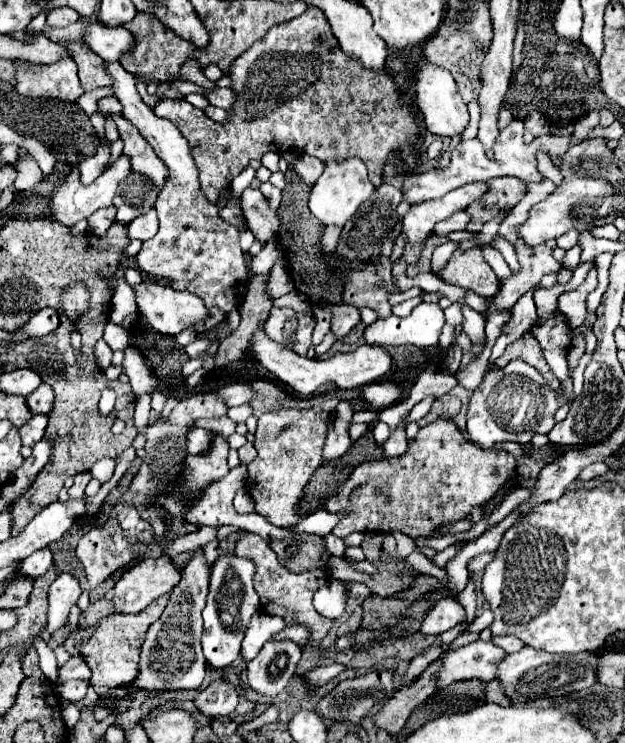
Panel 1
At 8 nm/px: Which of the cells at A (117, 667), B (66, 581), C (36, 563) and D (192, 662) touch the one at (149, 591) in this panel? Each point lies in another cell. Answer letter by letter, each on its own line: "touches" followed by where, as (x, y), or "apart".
A: touches (142, 609)
B: apart
C: apart
D: touches (177, 581)

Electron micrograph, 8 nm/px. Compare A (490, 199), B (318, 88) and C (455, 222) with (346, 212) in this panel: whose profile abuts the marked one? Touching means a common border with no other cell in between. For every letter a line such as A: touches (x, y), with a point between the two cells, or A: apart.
A: apart
B: touches (363, 164)
C: apart

